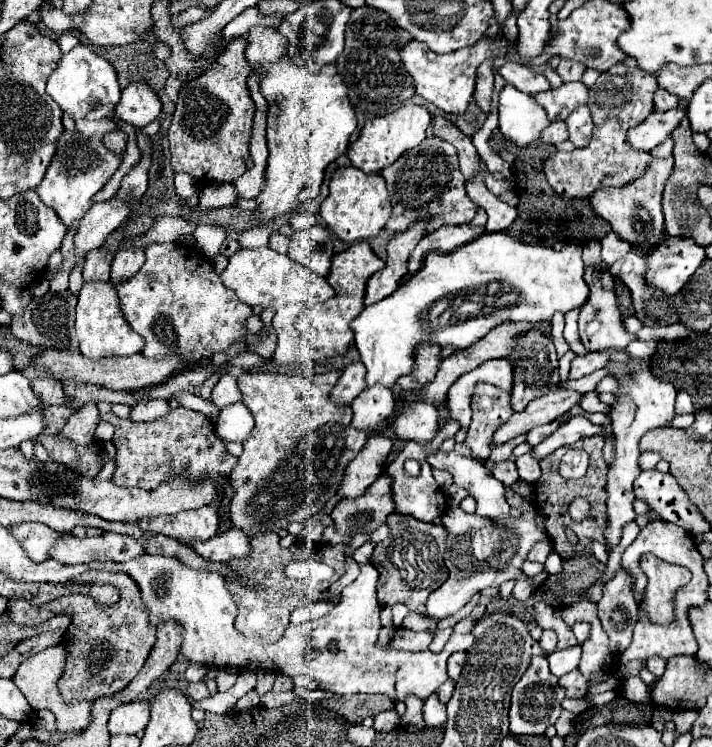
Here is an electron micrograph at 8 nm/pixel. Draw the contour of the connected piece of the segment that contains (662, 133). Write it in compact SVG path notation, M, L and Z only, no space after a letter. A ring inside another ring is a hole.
M674 108L664 114L652 112L644 122L640 122L638 126L632 126L628 130L626 144L630 148L650 152L652 148L656 148L660 142L664 142L674 132L674 128L680 124L682 116L686 116L684 108Z

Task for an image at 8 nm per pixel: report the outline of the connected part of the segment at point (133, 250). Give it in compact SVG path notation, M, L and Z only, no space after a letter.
M130 246L130 248L118 250L112 260L112 282L134 276L144 264L144 260L146 260L144 246Z

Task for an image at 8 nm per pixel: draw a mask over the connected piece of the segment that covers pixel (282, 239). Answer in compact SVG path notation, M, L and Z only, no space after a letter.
M272 234L270 236L270 248L272 250L276 250L276 252L280 252L280 254L286 254L288 252L288 242L290 242L290 238L288 236L280 236L280 234Z

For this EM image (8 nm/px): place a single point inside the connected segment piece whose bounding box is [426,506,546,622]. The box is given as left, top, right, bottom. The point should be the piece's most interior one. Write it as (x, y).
(478, 554)

